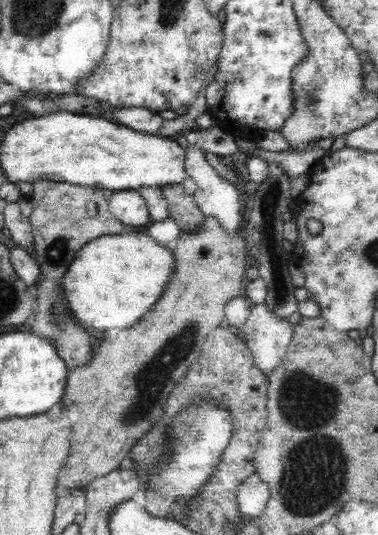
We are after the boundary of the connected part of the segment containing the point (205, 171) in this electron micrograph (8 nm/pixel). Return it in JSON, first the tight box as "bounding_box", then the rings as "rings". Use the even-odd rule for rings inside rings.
{"bounding_box":[185,146,241,232],"rings":[[[189,146],[185,150],[185,176],[197,184],[195,204],[201,208],[205,216],[217,216],[225,232],[233,232],[241,226],[241,204],[239,192],[227,180],[217,176],[217,172],[205,160],[205,152],[201,148]]]}

